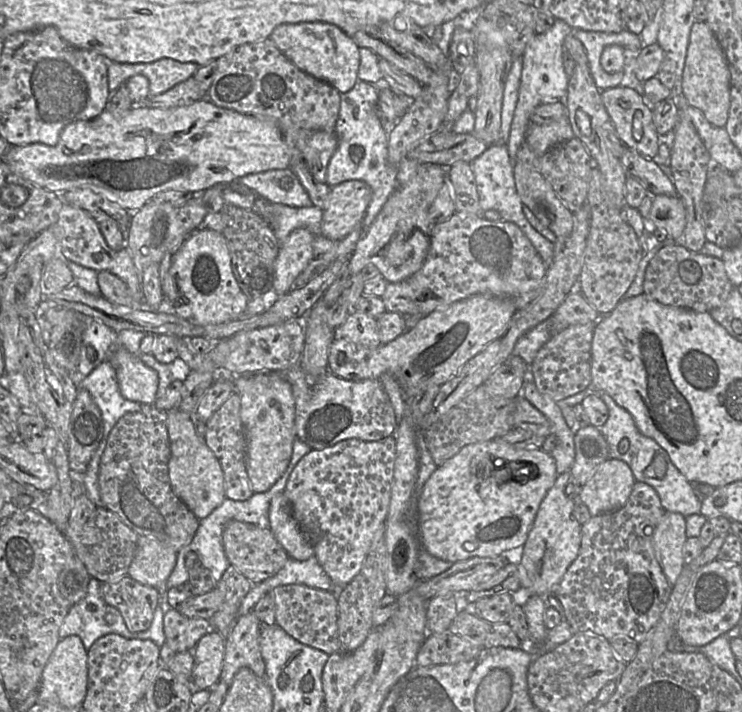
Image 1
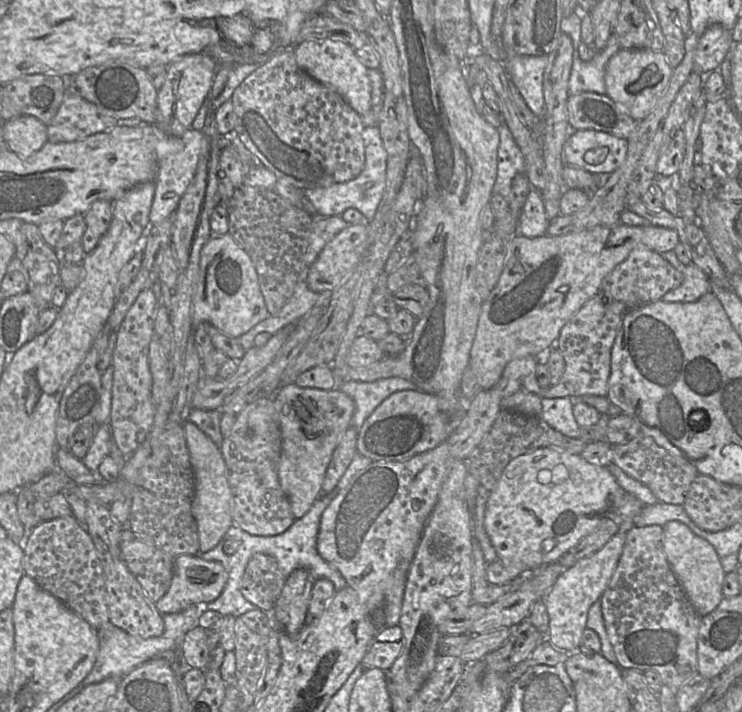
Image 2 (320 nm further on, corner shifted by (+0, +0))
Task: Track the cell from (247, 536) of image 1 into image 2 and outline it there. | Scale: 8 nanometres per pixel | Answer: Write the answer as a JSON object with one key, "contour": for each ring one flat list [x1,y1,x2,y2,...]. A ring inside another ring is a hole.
{"contour":[[256,553,251,557,244,571,241,591,250,603,271,613,285,581,286,576,280,571,275,557]]}

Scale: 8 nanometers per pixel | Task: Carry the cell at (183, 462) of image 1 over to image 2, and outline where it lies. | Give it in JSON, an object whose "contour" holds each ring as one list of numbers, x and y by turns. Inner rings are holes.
{"contour":[[185,421,183,427,195,475,195,496,191,510,198,528,200,552,207,552,217,546,233,524,231,489,219,447,192,421]]}

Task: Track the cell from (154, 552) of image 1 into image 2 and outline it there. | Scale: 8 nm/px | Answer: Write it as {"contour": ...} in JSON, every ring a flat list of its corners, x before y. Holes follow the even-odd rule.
{"contour":[[180,555,174,558,174,575,166,594,155,605,161,614,177,613,199,603,216,600,222,593,228,580,228,573,221,563,207,561,198,555]]}

